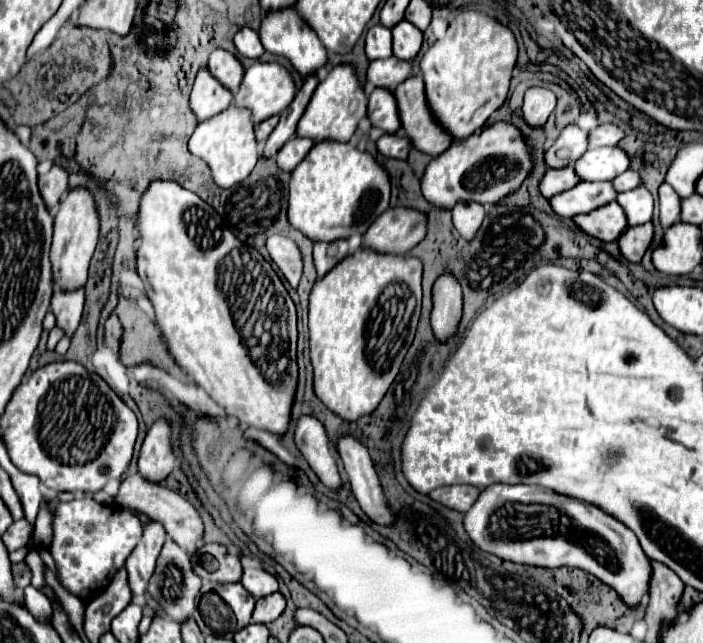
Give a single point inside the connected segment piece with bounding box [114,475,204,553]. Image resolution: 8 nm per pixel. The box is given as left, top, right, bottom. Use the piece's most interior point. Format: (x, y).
(182, 523)

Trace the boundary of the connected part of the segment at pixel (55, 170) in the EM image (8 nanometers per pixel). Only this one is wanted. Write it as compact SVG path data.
M54 165L44 177L38 177L38 189L44 205L54 207L58 205L62 193L68 189L68 173L66 169Z

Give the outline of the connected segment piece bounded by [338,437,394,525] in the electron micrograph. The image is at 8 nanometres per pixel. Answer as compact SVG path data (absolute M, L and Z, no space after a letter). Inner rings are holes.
M342 437L338 445L340 445L338 453L342 461L342 473L350 481L352 493L358 499L362 511L380 525L392 523L394 515L384 501L380 481L366 447L354 437Z

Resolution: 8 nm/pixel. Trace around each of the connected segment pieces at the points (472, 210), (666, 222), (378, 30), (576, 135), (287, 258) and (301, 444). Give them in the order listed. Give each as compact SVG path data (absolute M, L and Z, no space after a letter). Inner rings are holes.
M460 201L452 209L452 221L454 221L454 227L458 229L458 233L466 241L472 241L472 237L476 237L480 225L484 221L484 207L480 207L474 201Z
M662 183L658 189L658 199L660 199L660 223L664 229L668 229L672 223L678 221L680 197L668 183Z
M380 23L370 27L368 33L366 33L364 51L366 51L366 57L370 61L392 57L392 35L390 35L390 29L380 25Z
M568 125L560 131L558 139L544 151L546 167L570 167L586 151L588 131L578 125Z
M272 235L266 241L266 249L268 249L272 261L278 265L278 269L286 277L286 281L296 289L298 281L302 277L302 257L300 257L296 243L290 241L288 237Z
M310 415L298 417L296 429L294 429L294 443L326 487L336 489L342 485L338 463L330 449L326 431L316 417L310 417Z

